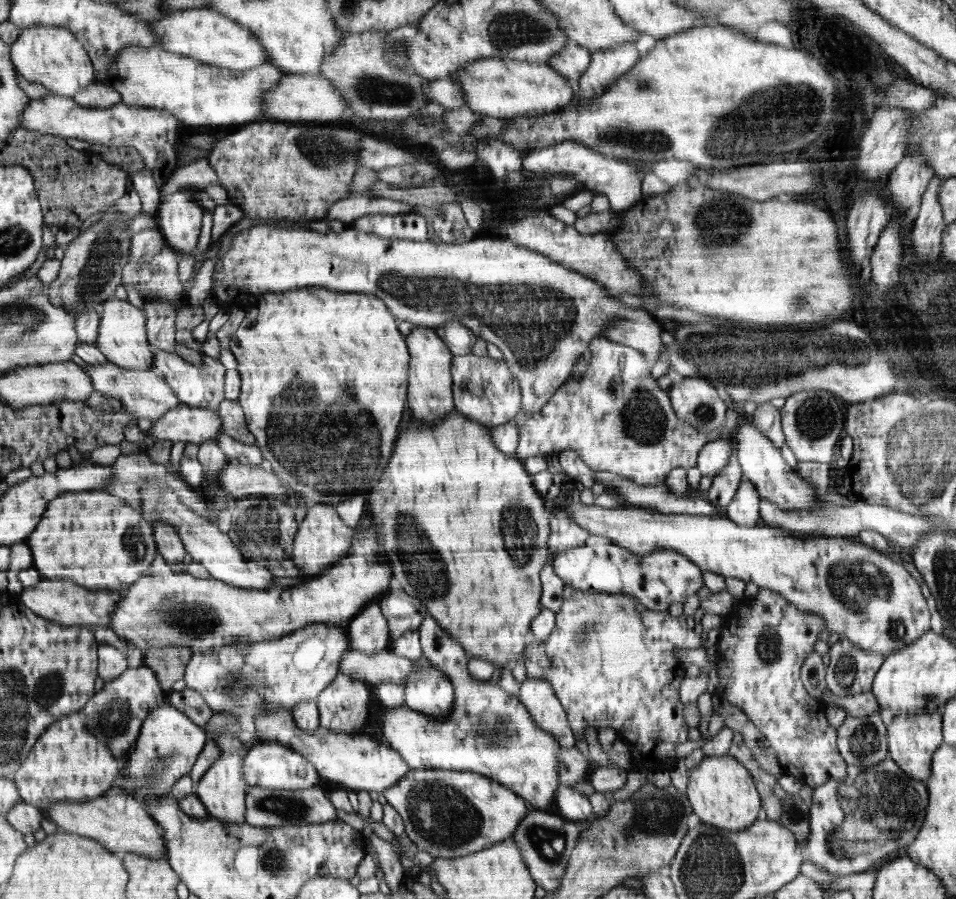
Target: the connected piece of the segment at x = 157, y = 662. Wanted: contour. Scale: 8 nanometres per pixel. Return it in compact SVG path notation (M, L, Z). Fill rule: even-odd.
M149 647L149 652L144 654L144 666L156 672L161 686L170 693L175 682L184 679L191 656L192 652L186 647Z

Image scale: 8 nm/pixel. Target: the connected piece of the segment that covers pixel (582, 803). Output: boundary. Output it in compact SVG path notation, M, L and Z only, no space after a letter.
M565 785L557 790L555 812L568 821L588 821L594 817L589 798Z

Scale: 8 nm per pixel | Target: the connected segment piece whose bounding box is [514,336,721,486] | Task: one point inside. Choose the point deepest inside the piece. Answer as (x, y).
(618, 419)

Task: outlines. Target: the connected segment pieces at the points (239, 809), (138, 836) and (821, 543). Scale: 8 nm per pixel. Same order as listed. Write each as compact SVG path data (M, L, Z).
M230 733L216 734L212 736L219 747L221 755L202 776L196 796L200 798L206 807L208 814L218 818L218 822L246 823L246 782L245 779L245 756L242 755L242 742L236 740Z
M113 787L101 797L90 802L56 802L43 811L45 817L52 820L61 832L74 833L92 839L97 839L106 850L120 856L126 853L145 855L150 859L169 858L169 847L166 846L165 831L134 796Z
M572 500L560 506L547 502L551 505L552 514L566 512L570 520L588 530L590 535L610 538L613 543L626 547L634 554L646 555L658 549L677 550L697 563L703 571L739 578L747 583L752 582L759 588L777 591L798 610L818 614L824 620L828 632L838 634L840 639L846 638L859 650L881 655L884 659L895 651L912 645L922 634L931 630L931 615L920 582L900 562L863 542L854 543L845 537L795 536L787 529L769 527L766 524L756 527L738 526L724 515L662 514L636 506L606 509L594 503L586 505Z

